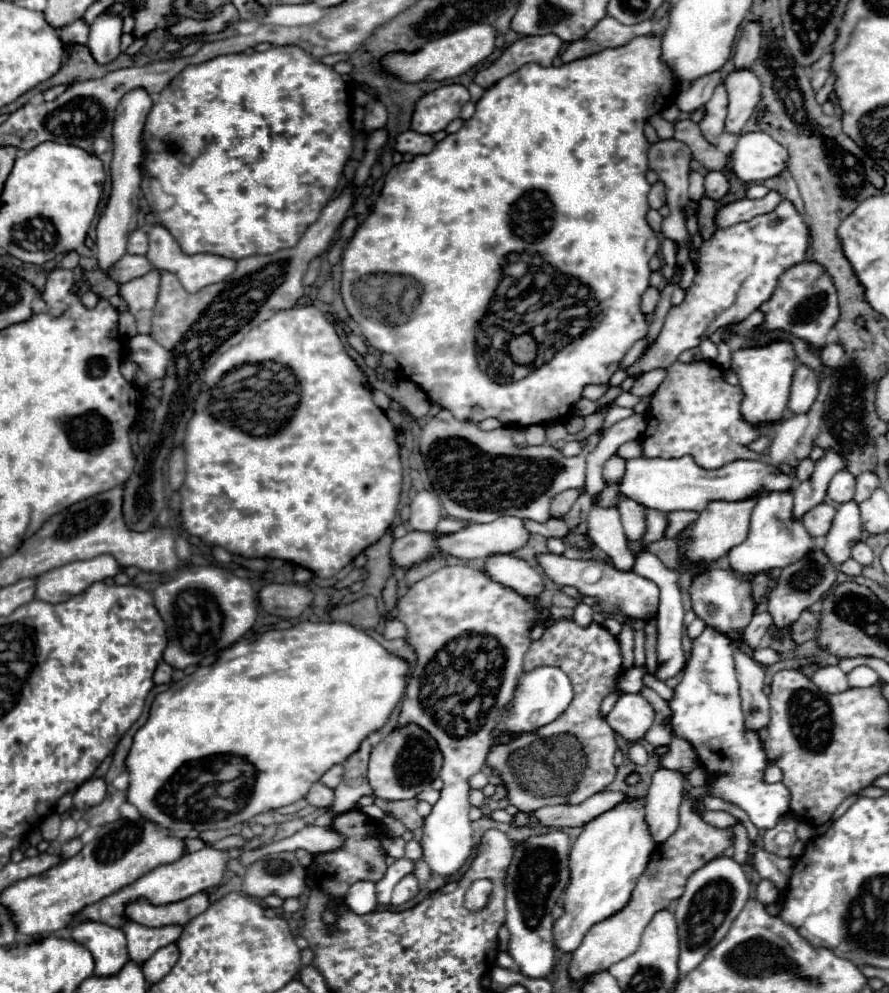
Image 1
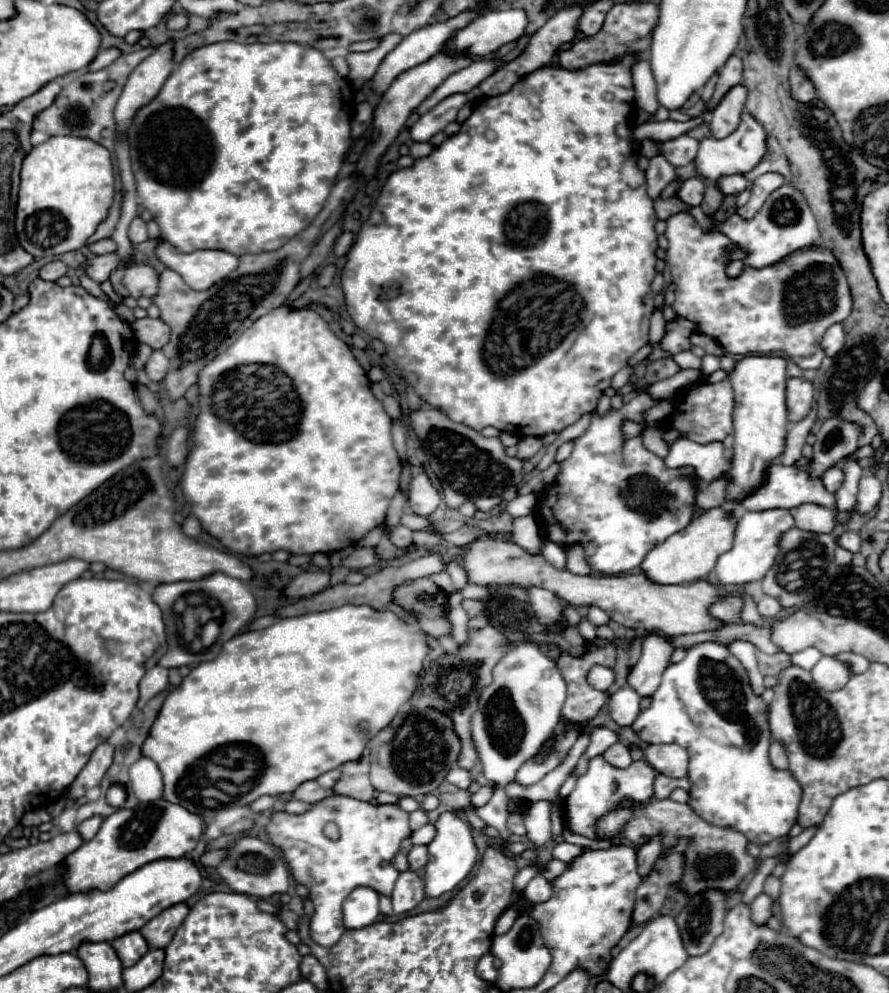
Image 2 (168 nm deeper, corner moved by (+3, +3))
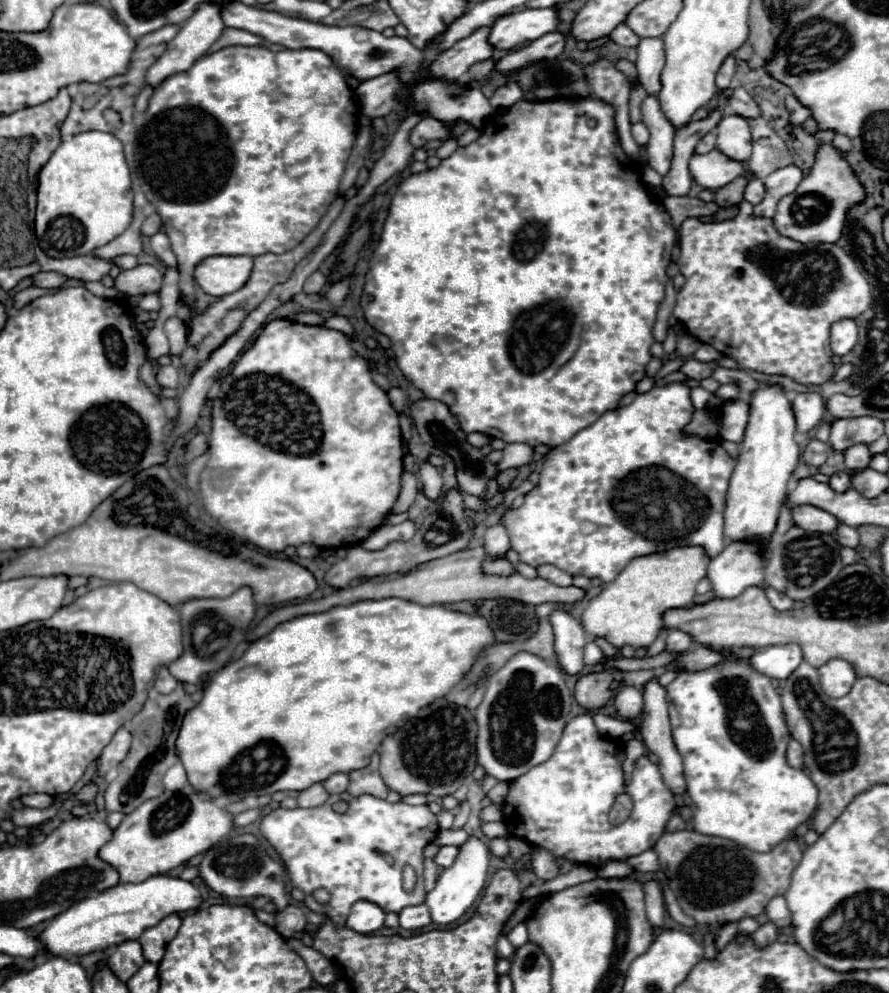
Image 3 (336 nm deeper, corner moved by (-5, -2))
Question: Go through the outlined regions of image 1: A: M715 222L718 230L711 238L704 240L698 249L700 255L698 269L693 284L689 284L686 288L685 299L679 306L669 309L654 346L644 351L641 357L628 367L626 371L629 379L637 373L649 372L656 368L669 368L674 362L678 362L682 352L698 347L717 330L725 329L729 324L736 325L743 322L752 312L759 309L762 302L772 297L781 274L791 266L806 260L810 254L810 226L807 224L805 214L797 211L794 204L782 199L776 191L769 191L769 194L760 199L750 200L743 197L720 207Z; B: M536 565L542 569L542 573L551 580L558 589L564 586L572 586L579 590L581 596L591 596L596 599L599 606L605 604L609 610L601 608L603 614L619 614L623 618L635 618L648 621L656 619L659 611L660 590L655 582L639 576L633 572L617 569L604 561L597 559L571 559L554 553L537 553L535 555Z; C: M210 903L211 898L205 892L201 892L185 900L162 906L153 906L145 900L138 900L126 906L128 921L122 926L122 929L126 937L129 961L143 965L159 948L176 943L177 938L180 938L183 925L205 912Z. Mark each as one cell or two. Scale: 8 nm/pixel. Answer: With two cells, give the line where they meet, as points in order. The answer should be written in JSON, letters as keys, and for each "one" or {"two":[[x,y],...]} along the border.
{"A":{"two":[[782,199],[766,213],[760,213],[751,219],[718,228]]},"B":"one","C":{"two":[[128,920],[137,921],[148,927],[162,927],[173,924],[178,924],[181,927]]}}

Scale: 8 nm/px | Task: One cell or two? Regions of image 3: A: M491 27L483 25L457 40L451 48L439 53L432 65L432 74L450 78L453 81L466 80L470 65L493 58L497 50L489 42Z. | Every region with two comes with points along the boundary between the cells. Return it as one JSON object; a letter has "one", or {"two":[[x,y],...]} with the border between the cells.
{"A":"one"}

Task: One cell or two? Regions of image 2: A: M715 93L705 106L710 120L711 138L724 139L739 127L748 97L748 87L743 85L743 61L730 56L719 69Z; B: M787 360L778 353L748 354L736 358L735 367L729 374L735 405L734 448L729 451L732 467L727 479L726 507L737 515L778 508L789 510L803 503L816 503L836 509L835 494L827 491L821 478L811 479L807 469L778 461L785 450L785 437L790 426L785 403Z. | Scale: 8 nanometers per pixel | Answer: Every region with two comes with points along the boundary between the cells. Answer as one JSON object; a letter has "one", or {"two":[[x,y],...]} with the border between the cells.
{"A":{"two":[[740,82],[736,83],[715,104],[709,113]]},"B":{"two":[[777,461],[773,461],[765,469],[765,478],[758,486],[740,498],[727,502]]}}

